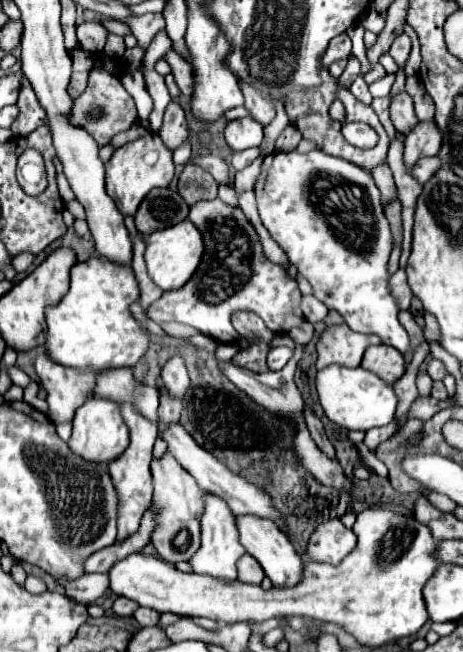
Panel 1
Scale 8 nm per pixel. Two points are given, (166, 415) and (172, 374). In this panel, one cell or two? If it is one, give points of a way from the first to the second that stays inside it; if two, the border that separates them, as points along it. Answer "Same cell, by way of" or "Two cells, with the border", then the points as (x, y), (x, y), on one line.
Two cells, with the border (160, 375), (162, 376), (164, 385), (169, 389), (169, 392), (173, 396), (176, 396), (178, 399), (181, 400)

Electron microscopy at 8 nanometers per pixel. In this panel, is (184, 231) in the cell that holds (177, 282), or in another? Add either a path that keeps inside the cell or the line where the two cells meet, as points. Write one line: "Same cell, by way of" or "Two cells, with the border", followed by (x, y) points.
Same cell, by way of (180, 257)

